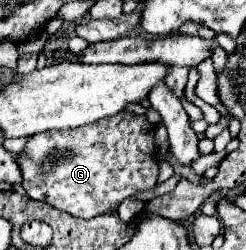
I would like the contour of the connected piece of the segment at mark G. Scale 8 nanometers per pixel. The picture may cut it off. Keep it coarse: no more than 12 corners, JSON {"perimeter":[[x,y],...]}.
{"perimeter":[[121,111],[19,153],[35,201],[93,219],[157,183],[155,127]]}

